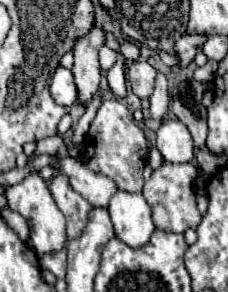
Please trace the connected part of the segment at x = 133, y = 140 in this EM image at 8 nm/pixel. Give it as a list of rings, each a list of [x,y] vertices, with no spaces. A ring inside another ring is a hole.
[[[109,98],[101,104],[95,120],[91,122],[91,128],[87,132],[87,138],[83,142],[83,160],[87,166],[103,176],[111,176],[117,188],[123,190],[141,190],[143,188],[143,168],[147,164],[147,138],[141,126],[135,124],[129,108],[115,100]]]

